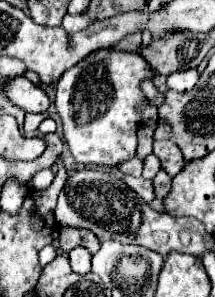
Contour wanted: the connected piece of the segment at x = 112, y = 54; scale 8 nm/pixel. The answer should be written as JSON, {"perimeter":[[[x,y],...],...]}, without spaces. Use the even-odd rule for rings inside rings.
{"perimeter":[[[98,49],[64,71],[56,85],[56,111],[64,123],[64,137],[77,163],[117,162],[136,155],[136,131],[142,125],[138,105],[146,101],[140,89],[144,79],[154,79],[152,65],[138,53]]]}

